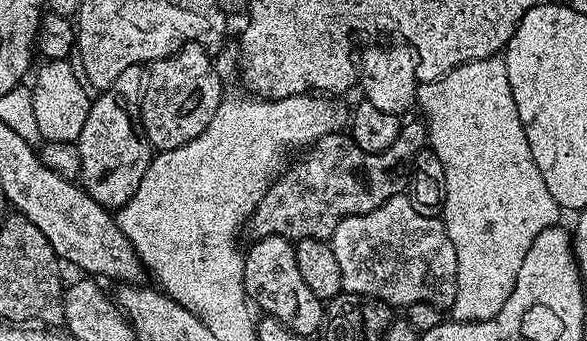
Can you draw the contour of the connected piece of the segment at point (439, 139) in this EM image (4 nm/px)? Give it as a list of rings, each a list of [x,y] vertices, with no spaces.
[[[503,57],[483,58],[462,64],[446,76],[438,80],[419,83],[416,87],[416,106],[421,110],[426,123],[426,142],[442,160],[442,168],[446,172],[446,196],[444,197],[444,213],[442,221],[450,236],[450,244],[454,244],[454,256],[458,264],[456,273],[456,299],[450,308],[450,314],[458,322],[485,322],[494,317],[506,304],[510,292],[514,292],[514,284],[518,271],[522,269],[522,260],[526,260],[526,252],[530,252],[530,244],[538,240],[538,232],[557,225],[561,221],[562,207],[550,196],[550,188],[546,188],[546,180],[542,180],[542,172],[538,172],[538,164],[534,164],[534,156],[530,156],[530,144],[526,140],[526,132],[522,128],[522,120],[518,120],[518,108],[514,104],[514,92],[510,92],[510,76],[506,72]]]

